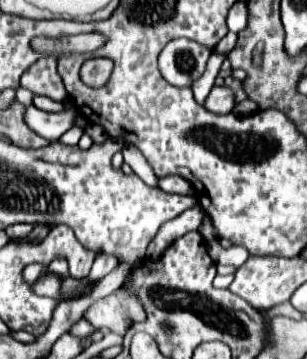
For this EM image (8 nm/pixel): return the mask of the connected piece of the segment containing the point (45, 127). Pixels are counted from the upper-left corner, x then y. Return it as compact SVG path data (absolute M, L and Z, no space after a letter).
M30 106L26 110L26 124L36 132L40 134L42 138L46 140L58 140L64 132L68 132L74 122L78 118L78 110L76 108L70 108L66 112L58 112L58 114L48 114L48 112L42 112L34 106Z

